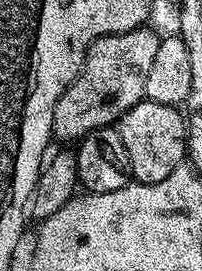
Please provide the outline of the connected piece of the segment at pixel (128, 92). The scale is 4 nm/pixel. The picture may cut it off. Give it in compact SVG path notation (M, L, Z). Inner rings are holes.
M147 28L105 35L90 45L83 60L83 69L55 105L51 128L56 138L60 137L63 143L78 142L95 129L114 126L125 111L146 98L145 83L161 40L160 34Z

